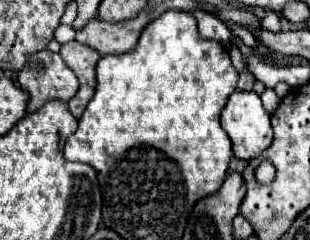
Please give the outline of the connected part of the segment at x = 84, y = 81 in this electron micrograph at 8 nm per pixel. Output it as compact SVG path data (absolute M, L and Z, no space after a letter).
M70 41L70 43L62 45L60 57L76 73L76 77L80 81L80 89L78 89L76 97L68 103L68 111L76 119L80 119L96 89L96 63L98 63L100 55L94 49L88 49L88 45Z

